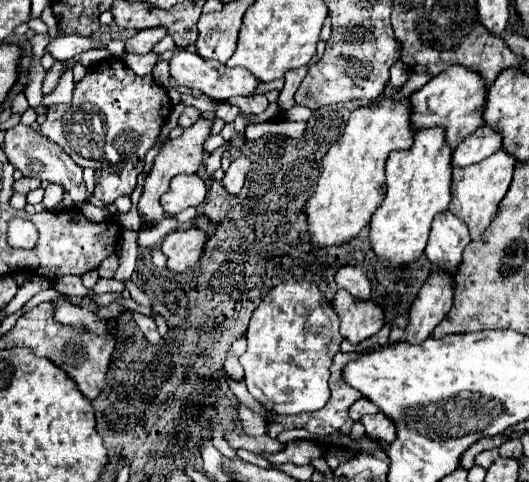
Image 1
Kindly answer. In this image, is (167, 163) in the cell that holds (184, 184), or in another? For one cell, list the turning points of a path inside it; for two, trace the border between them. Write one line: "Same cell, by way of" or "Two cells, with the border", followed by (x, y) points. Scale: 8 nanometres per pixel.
Two cells, with the border (165, 214), (164, 208), (160, 203), (160, 197), (163, 197), (164, 193), (168, 191), (172, 179), (176, 177), (176, 175), (196, 174)

